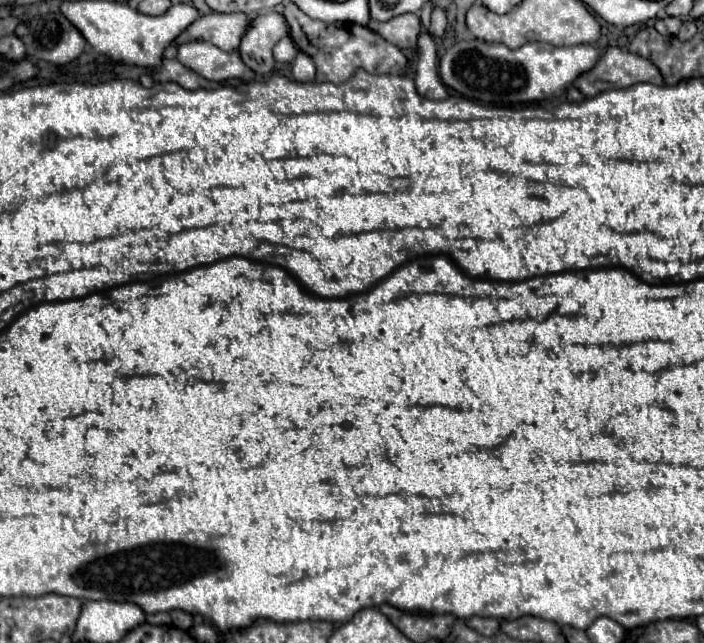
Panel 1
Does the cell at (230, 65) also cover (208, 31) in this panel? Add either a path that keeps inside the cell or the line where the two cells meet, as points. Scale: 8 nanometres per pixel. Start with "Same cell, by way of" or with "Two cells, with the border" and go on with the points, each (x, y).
Two cells, with the border (177, 45), (192, 40), (210, 41), (213, 45), (225, 50), (227, 53), (238, 50)

